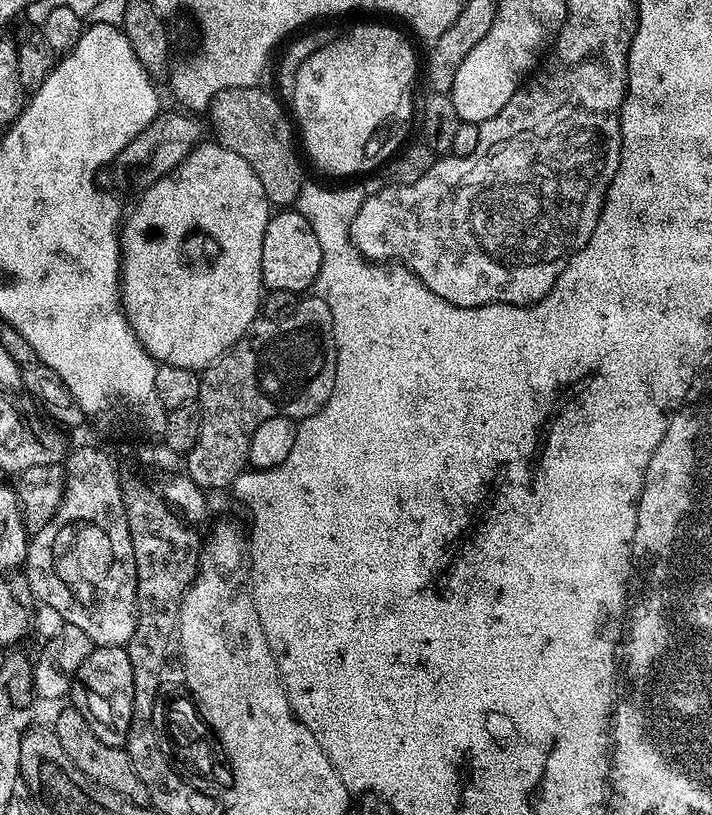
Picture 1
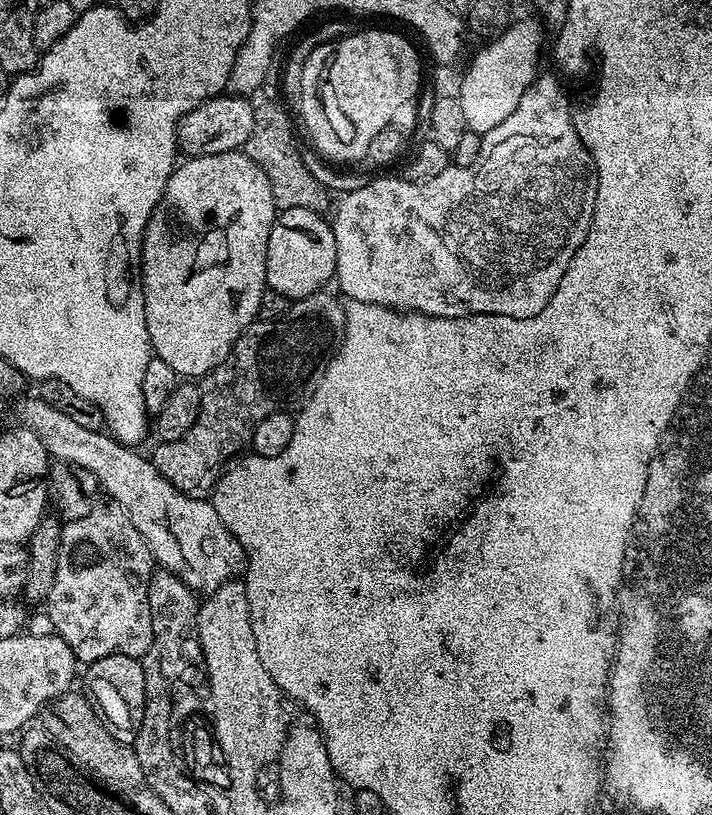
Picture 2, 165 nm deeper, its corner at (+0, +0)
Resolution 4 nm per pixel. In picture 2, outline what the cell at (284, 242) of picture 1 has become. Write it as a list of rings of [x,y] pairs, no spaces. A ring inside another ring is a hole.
[[[286,208],[277,215],[266,246],[266,278],[271,291],[295,302],[321,291],[336,274],[336,247],[331,223],[308,208]]]

